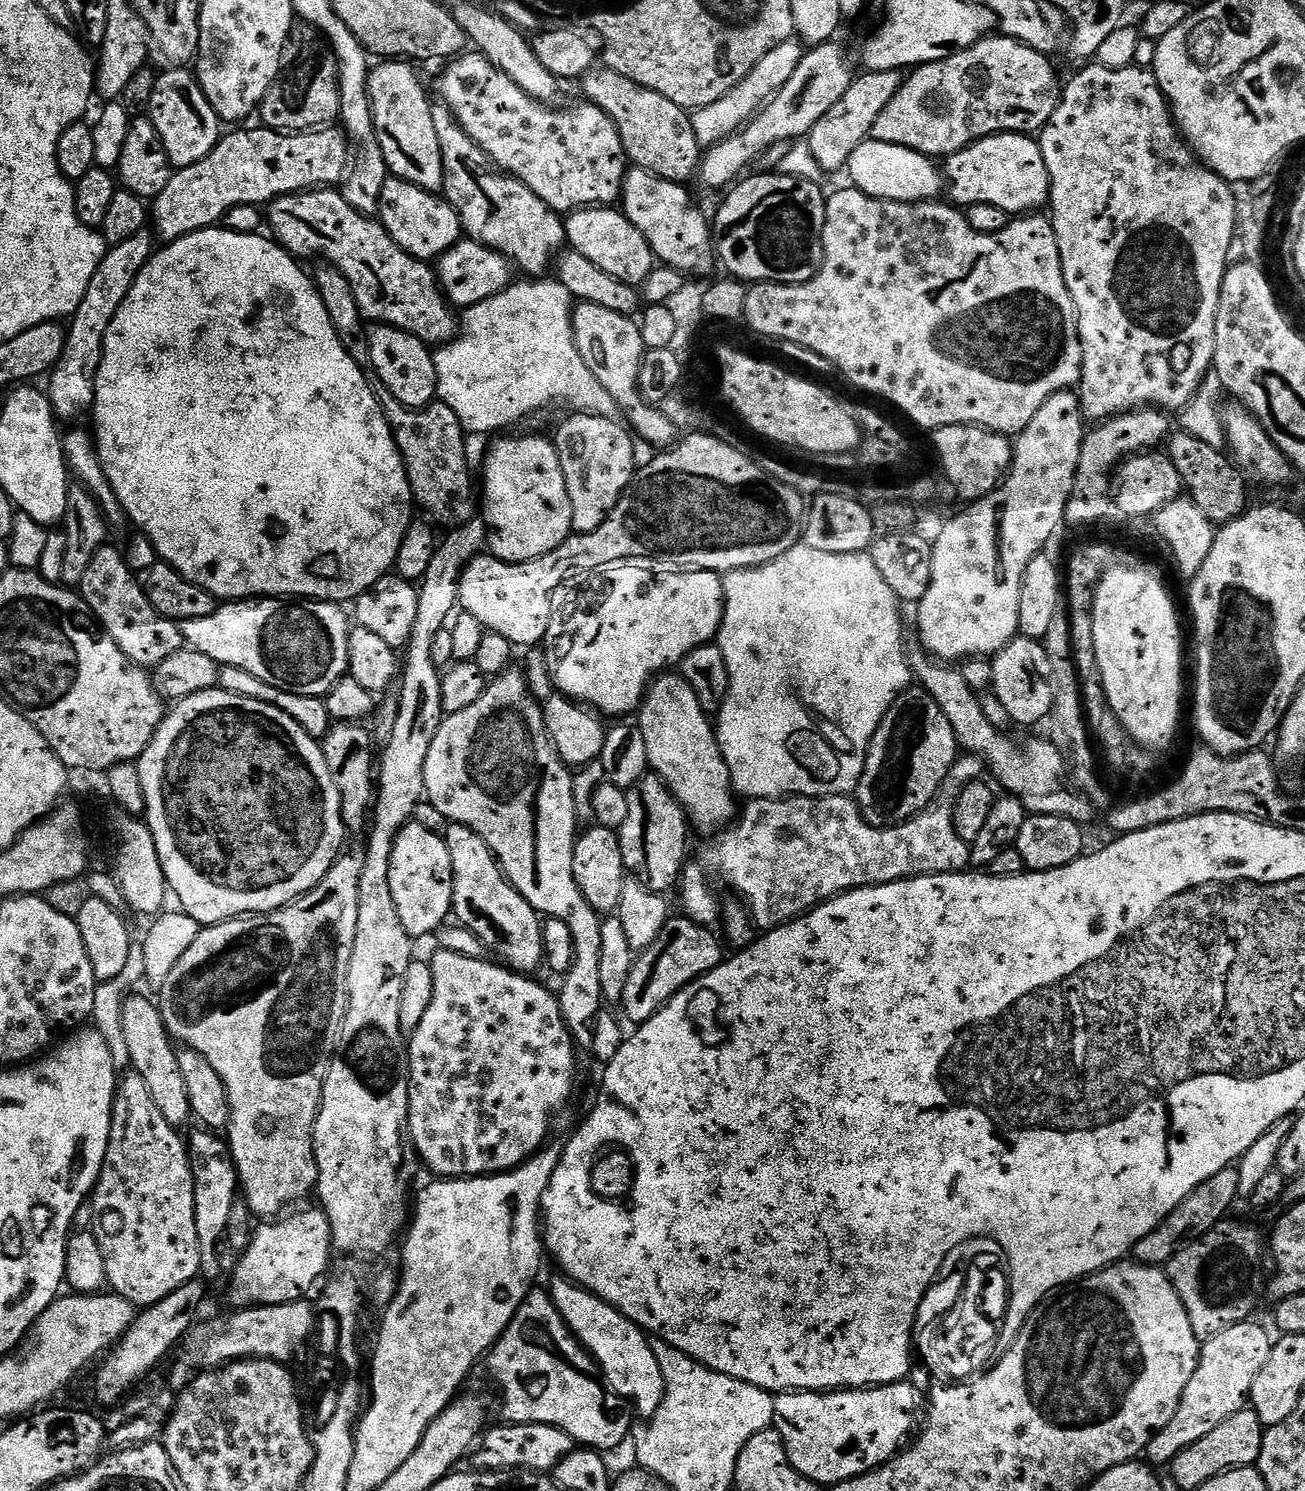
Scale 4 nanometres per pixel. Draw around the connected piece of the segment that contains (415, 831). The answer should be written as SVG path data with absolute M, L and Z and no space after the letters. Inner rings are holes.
M415 822L405 824L404 829L396 835L394 850L390 854L390 894L394 894L394 906L398 906L398 918L409 936L419 938L436 932L444 924L452 910L452 863L450 850L440 832L426 830L426 826Z

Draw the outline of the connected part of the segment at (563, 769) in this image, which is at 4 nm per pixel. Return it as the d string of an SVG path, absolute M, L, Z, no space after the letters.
M505 667L503 672L491 677L478 699L467 701L462 710L445 715L440 721L434 742L430 742L430 754L426 754L424 790L445 821L464 824L482 837L496 857L501 872L537 913L561 920L570 928L574 958L568 972L563 973L558 999L565 1023L569 1029L576 1030L579 1024L595 1021L602 1011L604 996L598 978L602 916L594 911L586 898L582 898L582 890L578 890L578 882L574 882L578 817L572 789L573 773L560 761L550 742L541 701L532 696L524 672L519 667L512 667Z

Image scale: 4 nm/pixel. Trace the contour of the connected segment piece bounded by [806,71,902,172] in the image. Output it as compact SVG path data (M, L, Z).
M865 71L863 75L857 75L853 79L850 90L842 94L842 102L837 102L823 118L818 118L818 122L814 122L814 126L808 131L806 143L817 166L824 172L847 169L850 154L854 154L854 150L858 150L858 146L871 137L878 114L882 114L890 98L898 94L902 83L900 72Z

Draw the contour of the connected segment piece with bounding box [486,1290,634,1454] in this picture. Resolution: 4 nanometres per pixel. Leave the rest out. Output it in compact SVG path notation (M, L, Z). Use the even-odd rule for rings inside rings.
M533 1290L528 1293L522 1303L518 1306L518 1310L514 1314L514 1318L510 1322L510 1326L506 1326L506 1330L500 1335L495 1344L492 1345L486 1356L486 1364L488 1360L488 1376L494 1383L500 1387L500 1396L504 1399L504 1416L503 1419L509 1424L549 1424L555 1428L560 1428L571 1438L577 1445L585 1448L595 1448L601 1454L608 1454L611 1448L616 1448L620 1443L629 1439L634 1423L634 1412L621 1396L617 1396L607 1384L604 1383L600 1367L596 1364L594 1357L586 1351L580 1341L573 1336L568 1329L568 1323L562 1318L562 1314L554 1306L551 1295L547 1291L539 1292Z

